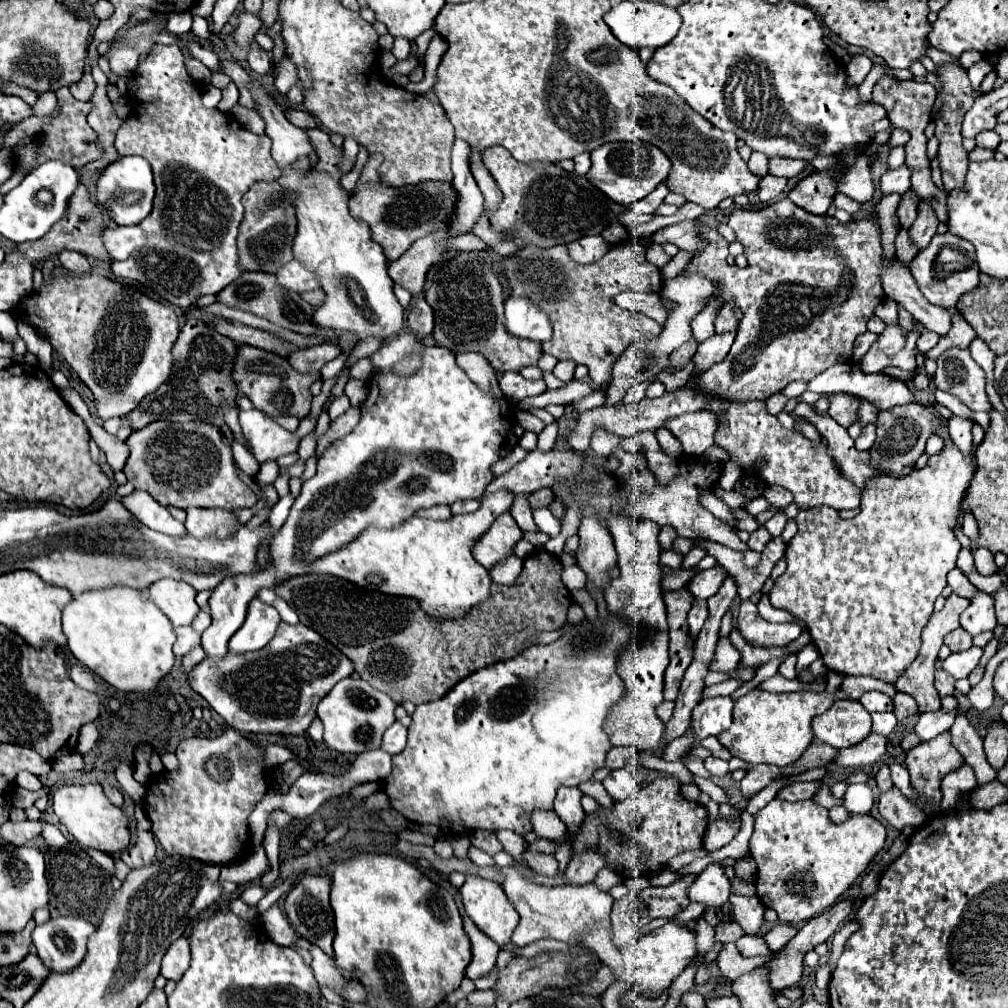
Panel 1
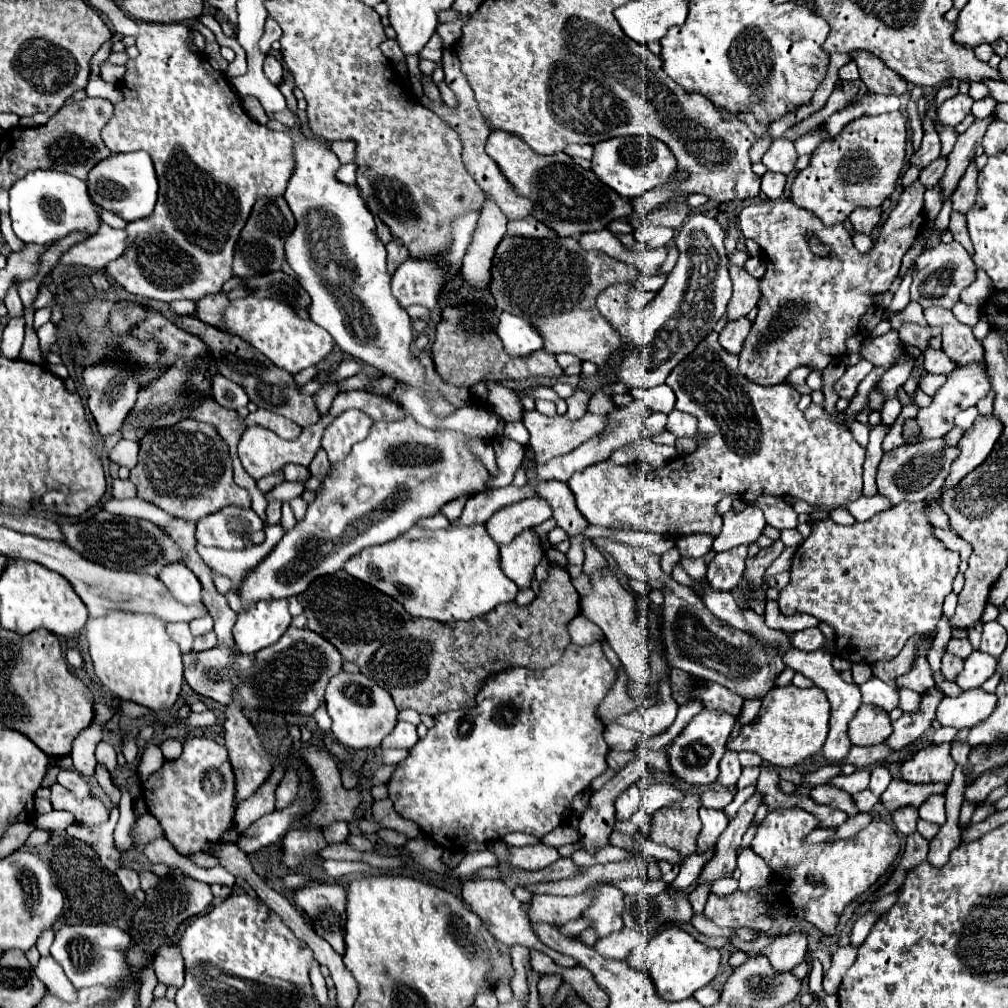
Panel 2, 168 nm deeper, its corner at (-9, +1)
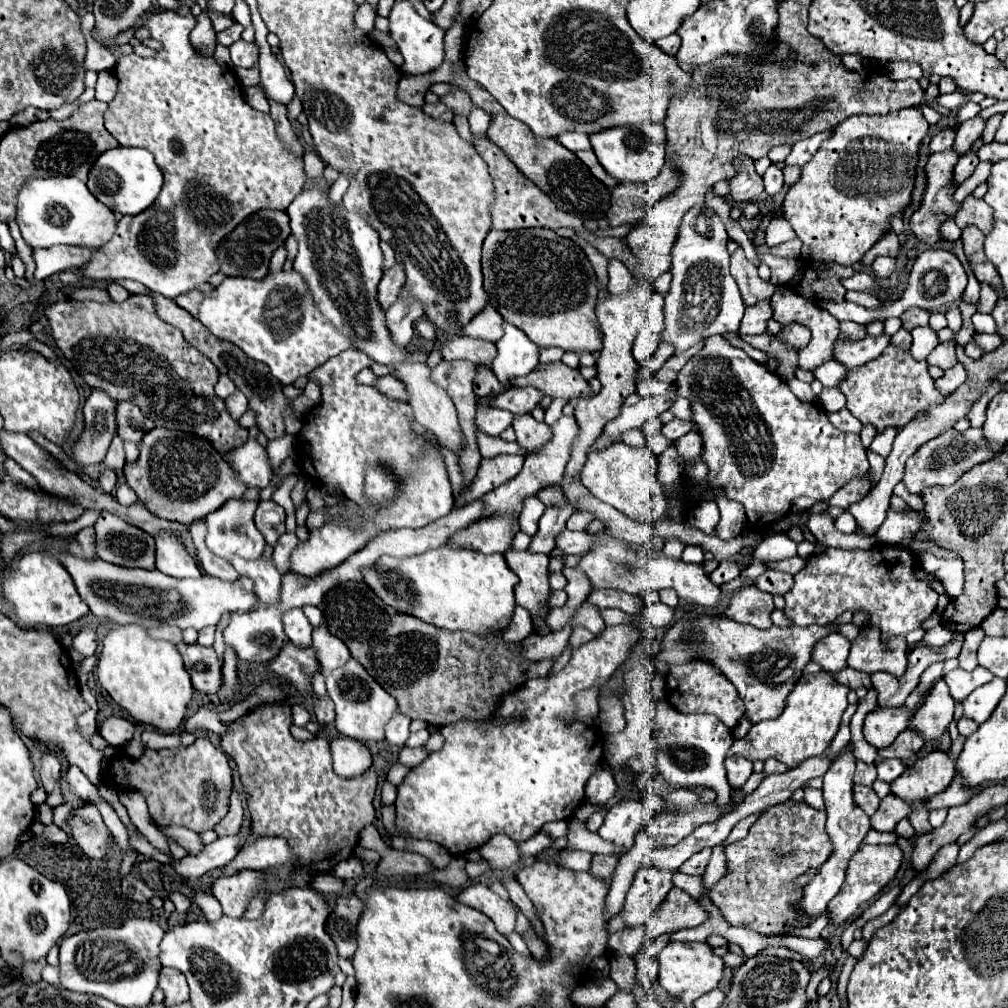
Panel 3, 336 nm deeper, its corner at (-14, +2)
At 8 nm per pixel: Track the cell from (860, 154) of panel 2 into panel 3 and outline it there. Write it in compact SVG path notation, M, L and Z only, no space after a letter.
M904 108L886 116L858 114L834 128L832 136L820 144L814 158L802 166L802 178L788 190L784 198L784 214L802 240L804 260L824 260L842 266L854 266L884 234L890 232L892 216L902 214L912 202L918 146L928 134L928 128L930 126L920 108Z

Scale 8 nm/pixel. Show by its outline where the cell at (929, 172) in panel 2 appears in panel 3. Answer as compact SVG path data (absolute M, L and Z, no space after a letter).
M976 116L972 120L966 120L960 124L960 128L956 130L956 142L954 142L954 150L962 156L964 152L968 152L968 148L976 142L976 138L980 138L982 130L986 126L986 120Z

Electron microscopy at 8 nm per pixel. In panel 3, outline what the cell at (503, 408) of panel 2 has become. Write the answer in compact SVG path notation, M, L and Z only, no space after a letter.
M530 414L516 416L512 428L516 432L516 442L526 454L538 452L552 438L552 430L544 422L536 422Z

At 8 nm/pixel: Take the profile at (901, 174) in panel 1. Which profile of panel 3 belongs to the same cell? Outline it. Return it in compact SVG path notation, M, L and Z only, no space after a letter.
M952 128L940 130L940 132L932 138L932 142L930 142L930 150L932 150L932 152L944 152L944 150L950 150L952 144L954 144L954 136L956 136L956 132L954 132Z

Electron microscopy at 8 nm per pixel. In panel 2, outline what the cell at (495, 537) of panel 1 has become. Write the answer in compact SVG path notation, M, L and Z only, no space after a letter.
M527 529L521 531L511 543L501 545L501 571L517 583L519 589L529 587L535 565L541 561L541 547L537 533Z

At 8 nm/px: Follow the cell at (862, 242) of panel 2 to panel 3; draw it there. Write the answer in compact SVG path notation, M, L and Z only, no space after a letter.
M878 256L872 264L872 272L874 276L878 278L888 278L892 272L894 272L894 266L896 266L896 260L894 258L886 258L886 256Z

